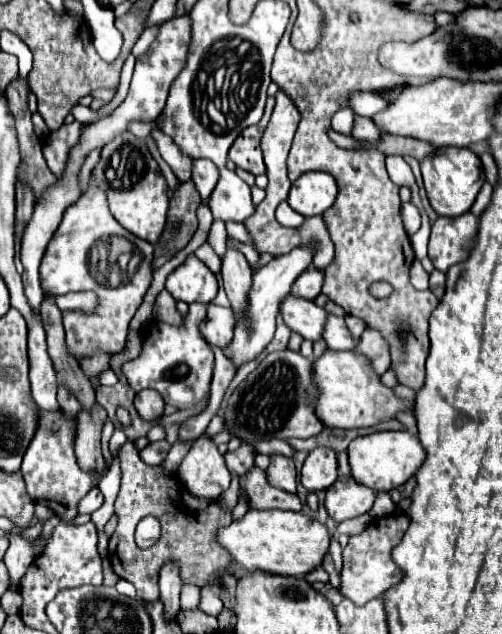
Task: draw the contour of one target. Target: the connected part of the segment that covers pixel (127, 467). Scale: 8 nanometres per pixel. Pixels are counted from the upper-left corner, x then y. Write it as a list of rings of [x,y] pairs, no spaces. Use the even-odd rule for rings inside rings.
[[[132,441],[124,443],[124,447],[120,449],[120,467],[122,467],[122,483],[116,499],[118,527],[110,537],[108,555],[114,573],[136,587],[138,599],[146,603],[154,603],[160,599],[158,577],[162,565],[168,561],[178,561],[182,583],[196,585],[198,589],[204,589],[206,585],[220,589],[220,579],[234,577],[228,571],[228,567],[234,563],[230,553],[226,553],[226,549],[222,549],[214,541],[216,529],[220,525],[232,523],[232,511],[226,511],[220,505],[222,503],[220,497],[218,499],[208,499],[198,495],[192,497],[192,493],[184,487],[184,483],[176,475],[168,475],[162,469],[162,465],[154,467],[146,465],[136,453]],[[146,515],[154,515],[156,519],[160,519],[162,537],[154,547],[140,549],[134,543],[134,529],[138,521]]]

